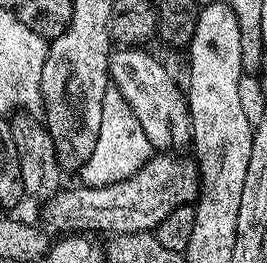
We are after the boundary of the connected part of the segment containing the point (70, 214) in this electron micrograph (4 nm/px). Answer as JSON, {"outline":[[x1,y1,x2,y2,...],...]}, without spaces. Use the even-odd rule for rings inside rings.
{"outline":[[162,151,151,156,140,171,111,185,80,189,63,187,41,202,41,224,54,235,86,235,91,232,89,229,103,229,106,235,141,235,154,231,162,220,180,207,180,203,194,205,198,200,200,178,197,164,186,155,180,155,180,167,176,163,178,155]]}

